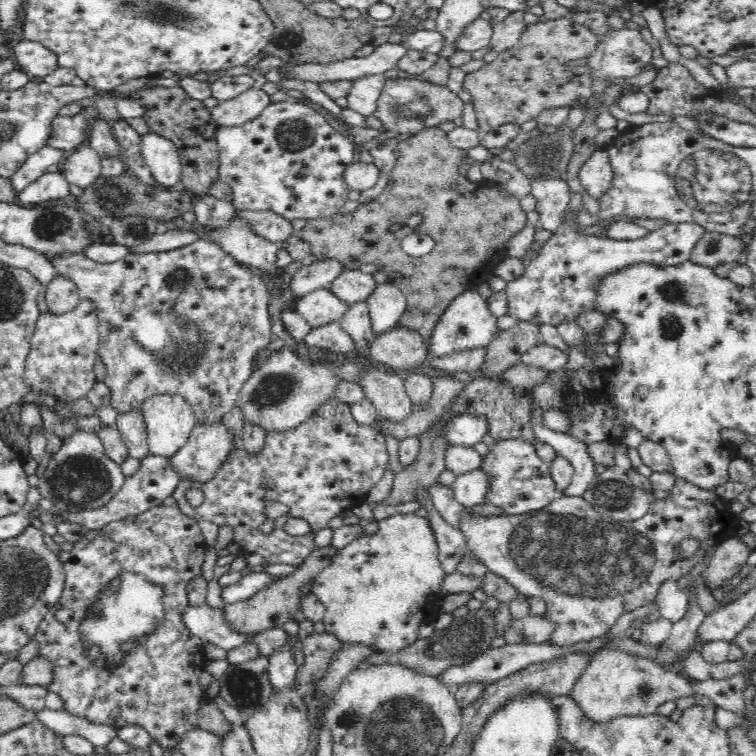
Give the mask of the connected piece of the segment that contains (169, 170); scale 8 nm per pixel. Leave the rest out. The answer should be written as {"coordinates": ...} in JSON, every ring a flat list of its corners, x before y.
{"coordinates":[[151,131,142,136,140,142,146,165,152,171,160,188,180,187,183,167,173,142]]}

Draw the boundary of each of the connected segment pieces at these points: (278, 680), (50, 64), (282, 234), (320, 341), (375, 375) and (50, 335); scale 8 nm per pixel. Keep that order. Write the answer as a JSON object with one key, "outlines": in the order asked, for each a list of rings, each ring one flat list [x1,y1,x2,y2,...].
{"outlines":[[[298,634,289,636,291,640,288,645,276,650,272,656,268,656,269,681,275,692,278,690,286,690,296,685,296,672,298,665,294,662,294,653,292,648,298,642]],[[16,41,11,49,18,70,32,78,49,76,59,67,58,56,38,42]],[[236,210,234,217,246,221,254,229,254,234,273,243,283,243,296,232,290,219,274,211]],[[338,321,312,328,310,334,304,338,308,347,325,349,336,354,348,354,355,351,354,339,340,328]],[[369,367,360,380,366,399,376,407,379,418,402,422,416,409,408,396,403,379,380,369]],[[81,300,74,310,62,312,62,314,53,314,49,311,41,313,34,328,30,352,26,358,26,370,24,370,26,385,32,387,32,392,46,391,69,403,86,397,86,394,92,390,92,386,97,383,94,366,99,359,97,349,99,335,99,318,95,311,95,304,90,301]]]}

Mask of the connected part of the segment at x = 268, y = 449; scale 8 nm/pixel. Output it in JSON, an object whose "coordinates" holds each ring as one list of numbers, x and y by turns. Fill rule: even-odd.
{"coordinates":[[334,398,320,404,318,410,296,428,287,431,266,431,264,446,255,455,248,453,240,445,239,449,232,451,226,460,222,461,222,466,212,480,208,482,192,481,192,479,180,480,173,497,184,515,214,523,219,528,226,526,232,529,234,531,233,542,240,545,242,553,261,555,267,565,288,564,300,567,304,560,314,550,317,550,315,534,318,530,326,528,328,522,332,518,338,517,341,512,350,511,366,503,368,493,372,491,375,484,382,480,388,460,385,436,376,429,375,424,358,424,352,416,351,405],[234,474,236,476,240,474,240,478,248,480,248,492,242,492,242,490,230,492],[190,489,201,489,204,492,205,500,198,508,190,506,186,499,186,491],[275,501,286,505,288,513,275,521,274,530,270,534,264,534,261,527,267,520,266,506],[290,518,304,519,310,524,312,532,305,536,286,534,284,525]]}

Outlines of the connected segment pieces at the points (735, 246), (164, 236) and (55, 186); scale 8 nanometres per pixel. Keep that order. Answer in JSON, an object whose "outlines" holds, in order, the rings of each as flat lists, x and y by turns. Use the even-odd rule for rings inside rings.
{"outlines":[[[706,231,696,243,690,260,694,264,701,264,714,268,720,264,737,265,740,253,746,251,746,237,732,236,724,233]],[[174,229,164,233,154,234,150,240,136,246,128,247,130,253,168,252,177,248,184,248,186,244,192,244,202,234,196,229,180,230]],[[46,172,40,178,30,182,16,196,16,203,22,207,28,204,40,204,40,202,48,202,48,200,60,200,60,198,68,198,70,196,70,183,62,172]]]}

